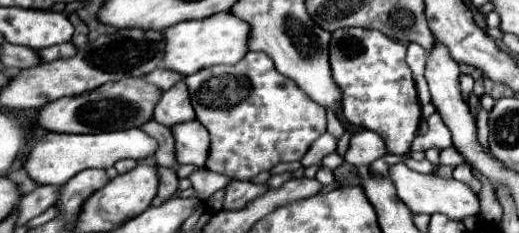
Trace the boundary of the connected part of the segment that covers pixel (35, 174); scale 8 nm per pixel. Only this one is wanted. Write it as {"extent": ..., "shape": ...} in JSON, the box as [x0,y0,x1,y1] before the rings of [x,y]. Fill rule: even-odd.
{"extent":[25,129,157,185],"shape":[[[123,129],[109,133],[91,133],[91,135],[75,135],[75,133],[47,133],[43,139],[33,141],[31,153],[25,161],[25,169],[31,179],[42,185],[63,185],[73,175],[83,169],[109,169],[121,159],[147,159],[155,155],[157,143],[151,135],[143,133],[143,129]]]}

